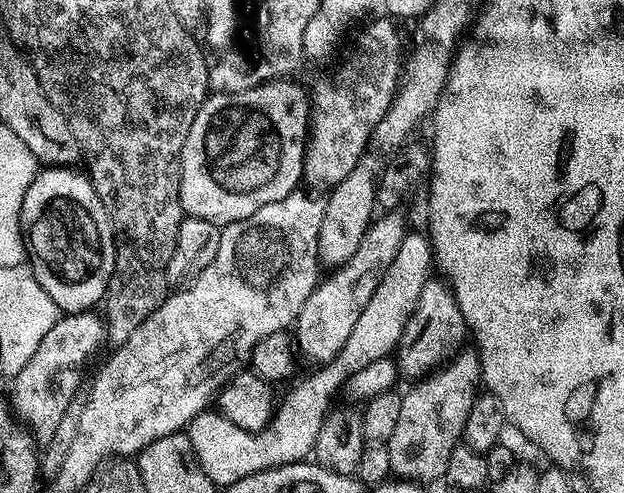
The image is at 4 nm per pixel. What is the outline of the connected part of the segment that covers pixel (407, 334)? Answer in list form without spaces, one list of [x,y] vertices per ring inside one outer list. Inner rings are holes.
[[[430,277],[423,284],[423,292],[419,292],[417,307],[407,320],[403,336],[397,344],[395,358],[400,373],[410,374],[413,380],[417,380],[436,370],[466,345],[465,336],[467,340],[465,317],[459,308],[457,297],[453,295],[453,287],[440,277]]]

